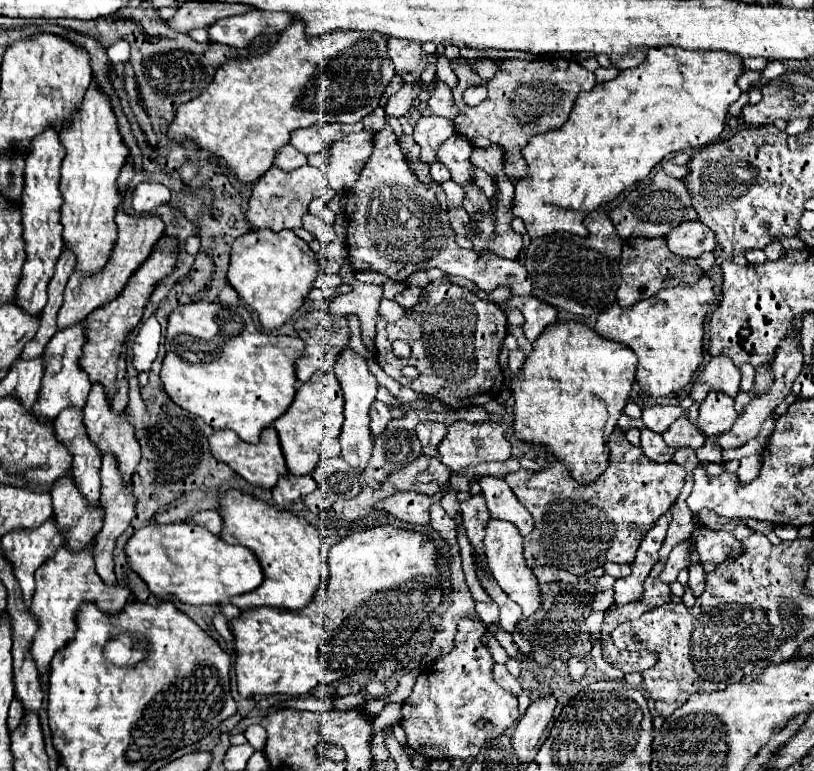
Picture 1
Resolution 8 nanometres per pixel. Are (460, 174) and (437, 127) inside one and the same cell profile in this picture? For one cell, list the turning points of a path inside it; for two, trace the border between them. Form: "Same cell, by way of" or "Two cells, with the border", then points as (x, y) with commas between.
Two cells, with the border (437, 161), (436, 152), (439, 151), (440, 146), (446, 140), (449, 140), (455, 133)

